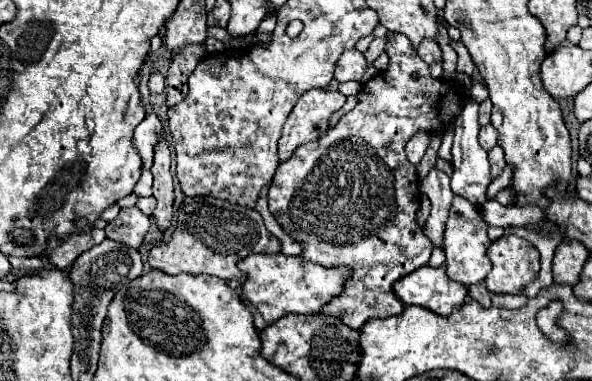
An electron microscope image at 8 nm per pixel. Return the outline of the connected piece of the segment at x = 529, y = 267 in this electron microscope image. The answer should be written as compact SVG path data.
M505 234L495 240L487 250L487 258L491 260L491 272L485 286L493 294L519 294L539 274L537 248L519 236Z

